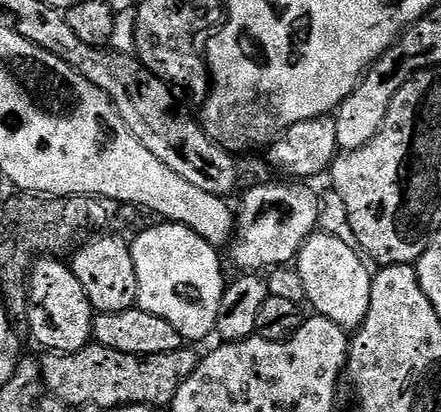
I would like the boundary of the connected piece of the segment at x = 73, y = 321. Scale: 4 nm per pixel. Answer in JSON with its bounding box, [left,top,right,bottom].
[28,258,94,352]

